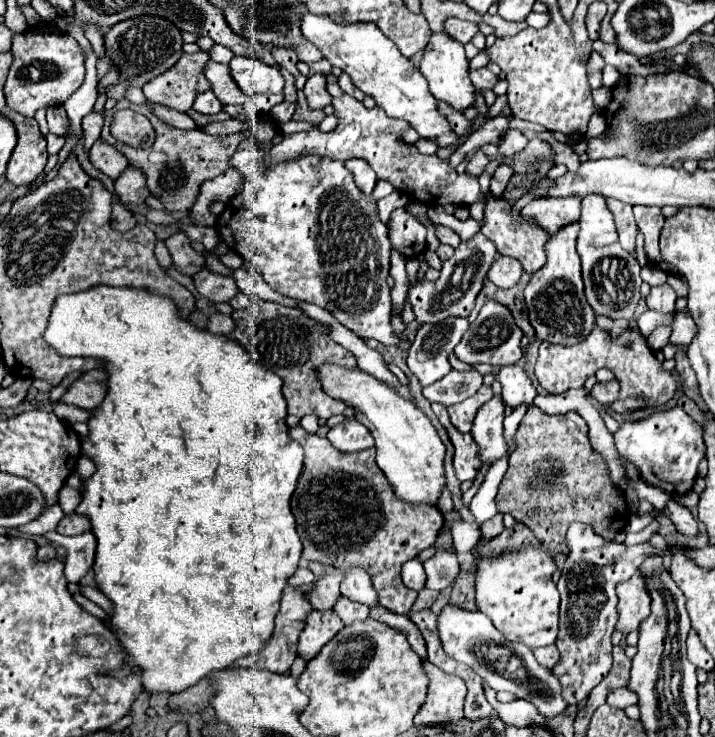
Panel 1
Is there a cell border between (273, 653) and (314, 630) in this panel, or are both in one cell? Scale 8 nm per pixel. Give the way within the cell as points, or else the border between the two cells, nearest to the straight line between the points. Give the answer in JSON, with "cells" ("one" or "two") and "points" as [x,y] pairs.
{"cells":"two","points":[[297,655],[299,635],[302,633],[302,630],[304,629],[305,621],[308,617],[308,614],[313,609]]}

